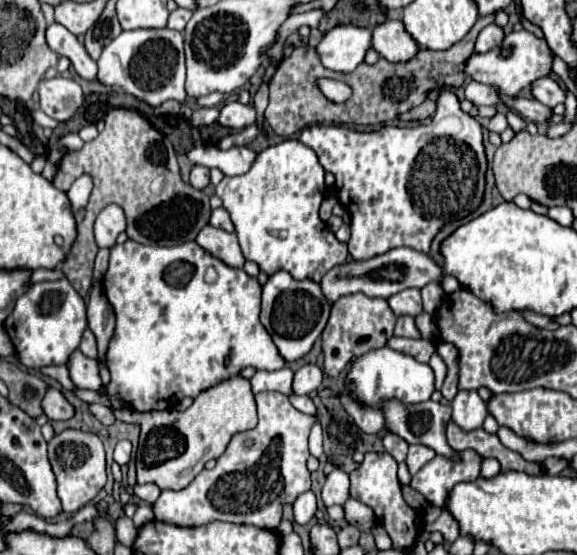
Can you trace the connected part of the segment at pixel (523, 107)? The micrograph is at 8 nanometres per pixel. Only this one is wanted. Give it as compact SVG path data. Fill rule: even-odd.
M499 94L499 96L501 96L501 100L503 100L509 108L513 108L513 110L515 110L517 114L521 114L525 120L531 120L531 122L537 122L537 124L547 124L549 118L551 118L551 114L553 114L551 108L543 106L541 102L537 102L537 100L533 100L533 98L509 98L509 96L505 96L505 94Z

